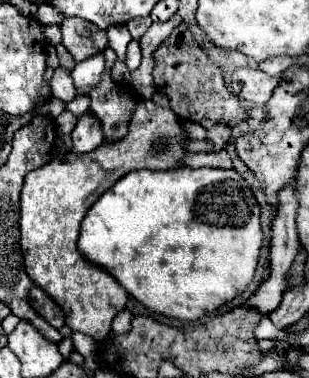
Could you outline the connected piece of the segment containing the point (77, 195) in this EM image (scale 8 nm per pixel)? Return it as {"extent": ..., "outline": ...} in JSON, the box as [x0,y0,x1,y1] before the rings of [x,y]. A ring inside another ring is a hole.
{"extent":[20,100,188,340],"outline":[[[148,100],[148,102],[138,104],[134,118],[130,122],[130,132],[126,138],[112,142],[112,144],[102,144],[96,150],[82,154],[82,156],[70,156],[72,152],[68,152],[68,156],[54,158],[46,166],[32,170],[26,176],[26,182],[22,188],[22,208],[20,208],[20,248],[24,254],[24,266],[26,266],[30,280],[36,286],[44,288],[48,292],[48,296],[54,298],[54,302],[62,308],[64,324],[70,330],[88,334],[94,340],[104,340],[112,330],[114,316],[120,310],[124,310],[126,302],[128,302],[128,292],[118,282],[114,282],[114,278],[108,272],[98,270],[98,266],[90,264],[78,252],[76,240],[78,240],[78,228],[80,228],[82,218],[86,216],[90,206],[124,174],[128,174],[132,170],[142,170],[142,168],[168,170],[168,168],[178,166],[182,156],[186,154],[186,150],[182,148],[184,140],[188,140],[188,138],[184,134],[180,120],[176,118],[176,114],[172,110],[156,106],[152,100]]]}

